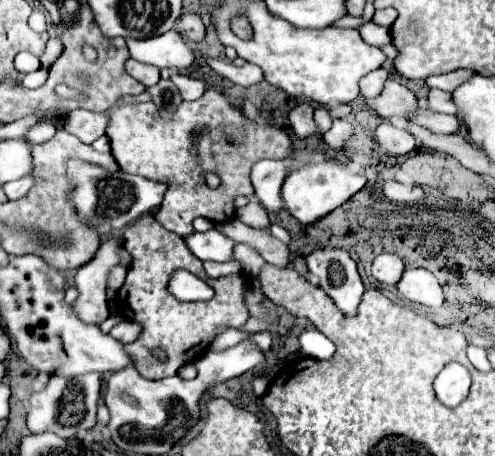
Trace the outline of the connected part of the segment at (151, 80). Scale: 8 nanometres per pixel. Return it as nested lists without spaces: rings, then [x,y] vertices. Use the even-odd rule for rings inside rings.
[[[132,57],[126,61],[126,73],[132,75],[136,81],[140,81],[144,87],[152,87],[160,79],[160,69],[158,67],[140,63],[140,61],[132,59]]]

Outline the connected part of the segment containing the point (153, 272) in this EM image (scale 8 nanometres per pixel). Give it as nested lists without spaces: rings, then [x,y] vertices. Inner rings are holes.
[[[146,213],[142,215],[140,219],[136,219],[132,225],[126,227],[124,231],[124,241],[126,241],[126,251],[130,251],[132,255],[132,265],[128,269],[128,275],[126,275],[126,281],[122,285],[122,289],[118,291],[118,297],[116,299],[116,309],[122,309],[128,307],[132,311],[130,319],[132,321],[138,321],[142,325],[142,335],[138,341],[130,343],[130,345],[124,345],[124,351],[128,353],[128,357],[132,359],[134,367],[146,377],[146,379],[164,379],[164,377],[172,377],[176,375],[176,371],[186,365],[186,363],[192,363],[196,361],[206,345],[210,345],[210,335],[214,335],[216,327],[220,325],[228,325],[228,327],[242,327],[246,321],[248,321],[248,309],[246,309],[246,303],[244,303],[244,289],[248,285],[248,279],[244,275],[228,275],[228,277],[220,277],[220,279],[210,279],[202,267],[202,261],[198,257],[194,257],[194,253],[190,253],[188,245],[184,243],[182,237],[166,231],[158,221],[156,221],[156,215],[154,213]],[[176,269],[188,269],[192,271],[194,275],[198,275],[200,279],[204,279],[208,285],[212,285],[212,289],[216,291],[216,295],[212,297],[212,301],[206,301],[206,303],[180,303],[176,301],[166,285],[168,285],[168,279],[170,279],[170,273],[176,271]],[[156,347],[164,347],[168,351],[168,361],[162,363],[158,361],[154,355],[152,355],[152,349]]]

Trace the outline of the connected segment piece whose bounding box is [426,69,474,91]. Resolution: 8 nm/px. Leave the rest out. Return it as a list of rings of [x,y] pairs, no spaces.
[[[460,69],[460,71],[446,73],[446,75],[432,75],[426,79],[426,85],[438,87],[442,91],[454,91],[458,85],[468,81],[468,77],[472,77],[472,75],[474,75],[474,71],[470,71],[470,69]]]

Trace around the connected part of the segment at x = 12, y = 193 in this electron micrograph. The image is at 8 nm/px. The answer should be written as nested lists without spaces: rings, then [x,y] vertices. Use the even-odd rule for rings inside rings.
[[[28,175],[28,177],[22,177],[22,179],[16,179],[16,181],[6,183],[6,185],[4,185],[4,191],[6,191],[8,199],[20,199],[20,197],[24,197],[32,187],[34,187],[34,177]]]

